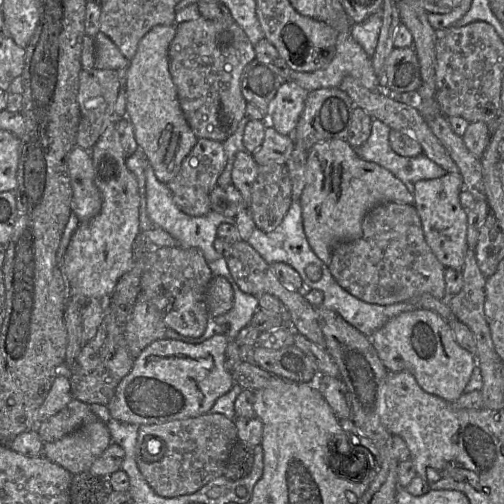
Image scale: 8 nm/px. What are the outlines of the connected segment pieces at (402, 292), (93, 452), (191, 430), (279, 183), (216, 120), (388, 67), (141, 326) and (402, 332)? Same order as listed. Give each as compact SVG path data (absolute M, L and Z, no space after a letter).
M386 202L373 207L363 218L362 236L335 245L327 267L345 291L370 304L406 302L424 293L440 300L449 299L445 292L445 267L427 245L413 205Z
M98 419L57 441L44 443L42 455L71 474L83 473L111 443L107 426Z
M218 413L138 426L136 462L156 494L174 498L193 494L213 479L223 475L232 446L238 441L234 420Z
M286 164L258 166L251 188L251 212L256 228L275 230L283 221L292 202L291 180Z
M202 16L177 24L177 33L168 50L169 71L177 90L184 117L194 135L200 139L224 142L245 116L247 102L240 88L244 68L255 59L254 46L243 29L233 20L208 20Z
M395 47L385 63L384 91L389 94L413 92L421 85L420 63L415 49Z
M141 293L126 324L128 349L135 359L149 344L166 338L167 326L159 310Z
M417 308L390 319L372 336L371 342L388 372L410 372L427 393L453 403L464 393L474 368L476 357L455 340L448 322L434 311Z

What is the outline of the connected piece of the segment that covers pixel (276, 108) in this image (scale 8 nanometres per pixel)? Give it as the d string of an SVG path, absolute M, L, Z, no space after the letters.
M284 81L268 106L266 122L279 134L293 136L309 91L294 81Z

